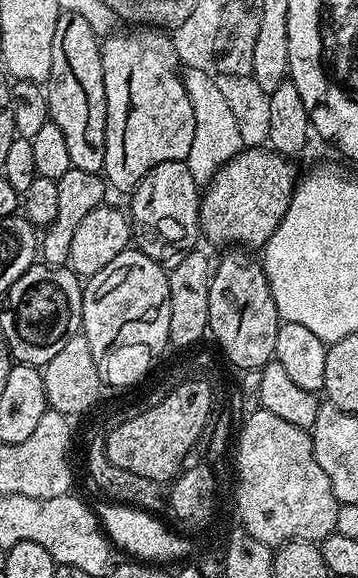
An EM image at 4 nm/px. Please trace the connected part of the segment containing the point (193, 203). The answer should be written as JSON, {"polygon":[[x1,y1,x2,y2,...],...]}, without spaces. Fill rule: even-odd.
{"polygon":[[186,161,155,164,132,190,133,203,127,206,136,249,151,256,166,272,173,270,175,264,183,261,183,256,198,249,197,238,202,237,201,196,202,191]]}

